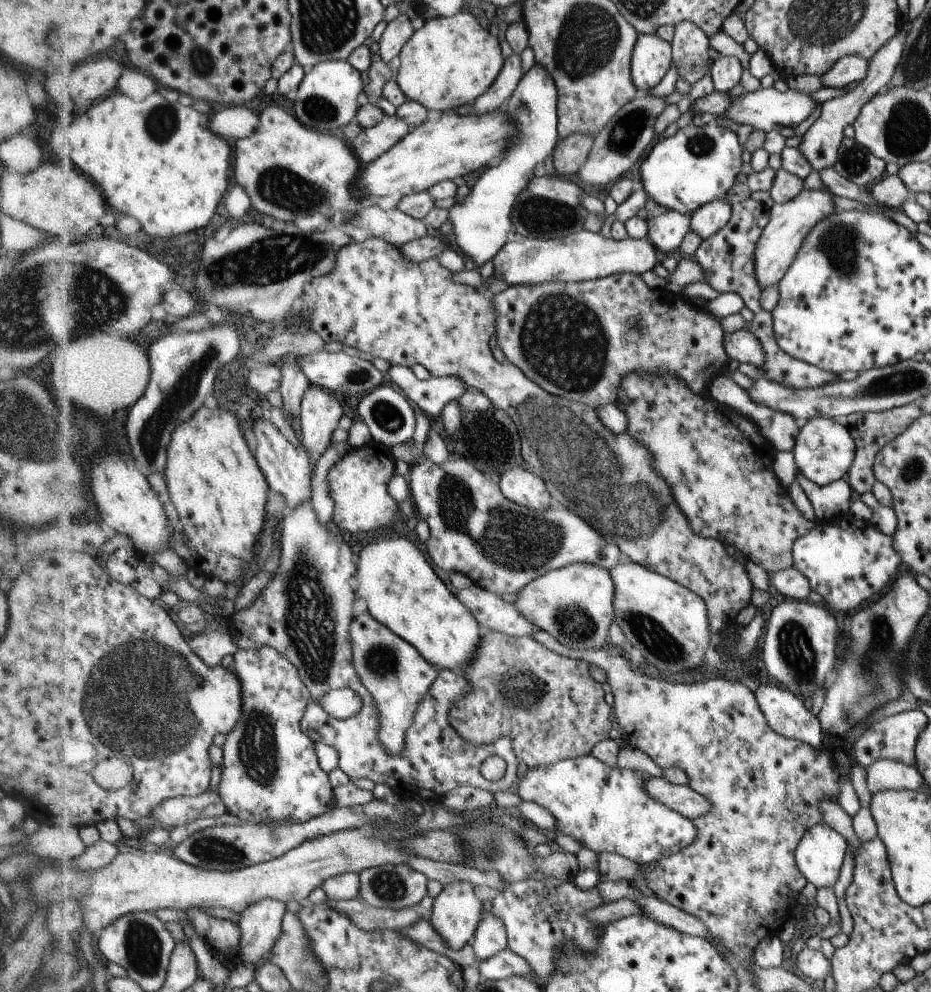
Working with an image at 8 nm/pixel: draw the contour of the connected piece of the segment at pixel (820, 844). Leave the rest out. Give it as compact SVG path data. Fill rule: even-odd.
M824 822L808 830L795 850L795 861L808 882L816 888L832 886L838 880L847 840Z

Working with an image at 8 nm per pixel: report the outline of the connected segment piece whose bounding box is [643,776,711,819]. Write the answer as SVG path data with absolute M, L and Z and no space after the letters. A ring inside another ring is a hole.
M646 776L643 786L654 800L686 818L702 816L711 809L709 800L688 785L673 785L664 777Z

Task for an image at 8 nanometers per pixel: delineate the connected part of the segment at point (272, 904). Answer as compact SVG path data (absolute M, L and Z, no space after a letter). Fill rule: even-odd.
M266 897L243 912L239 922L244 932L240 961L260 965L267 960L282 936L286 910L286 901Z

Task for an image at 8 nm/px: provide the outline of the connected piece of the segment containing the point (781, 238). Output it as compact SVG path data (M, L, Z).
M802 189L796 198L770 208L770 220L764 227L758 239L755 250L755 275L759 285L765 289L772 284L779 284L786 276L787 270L799 254L808 233L823 221L824 218L836 212L834 194L827 190Z

